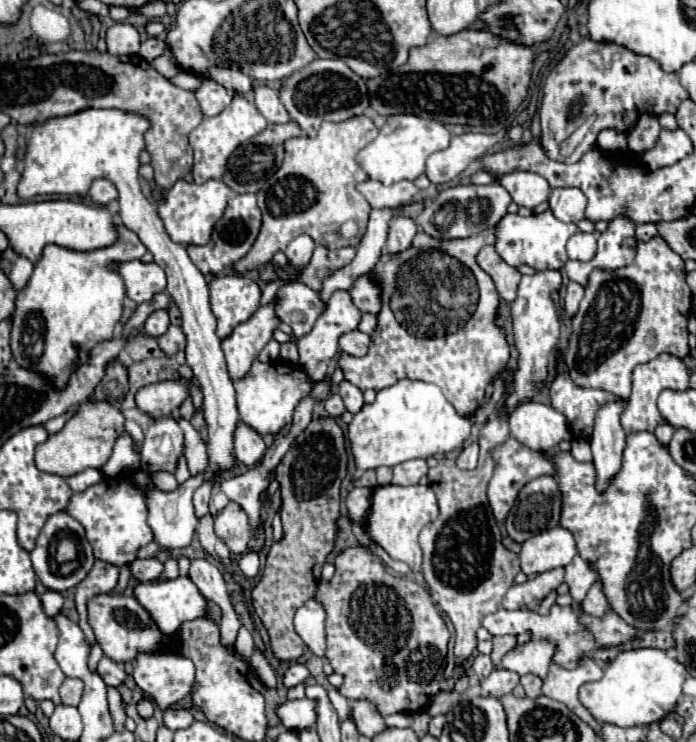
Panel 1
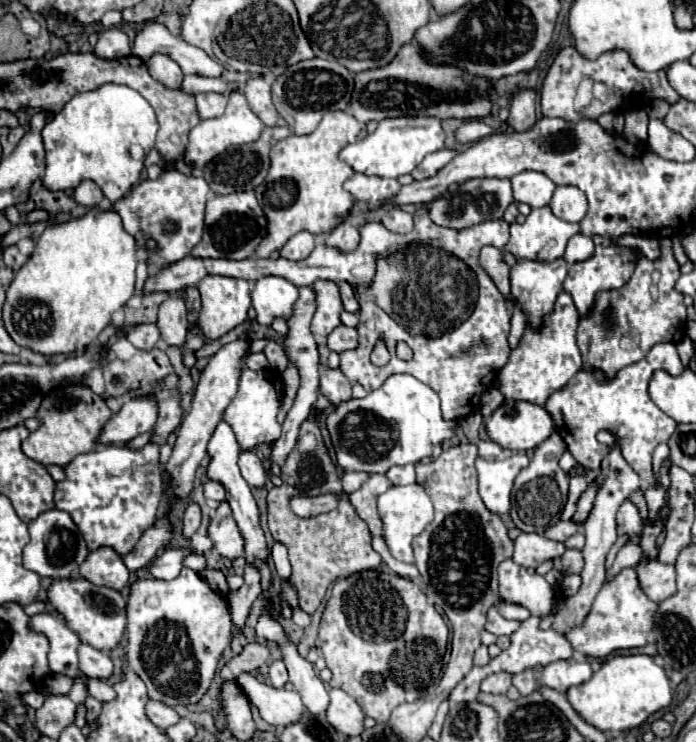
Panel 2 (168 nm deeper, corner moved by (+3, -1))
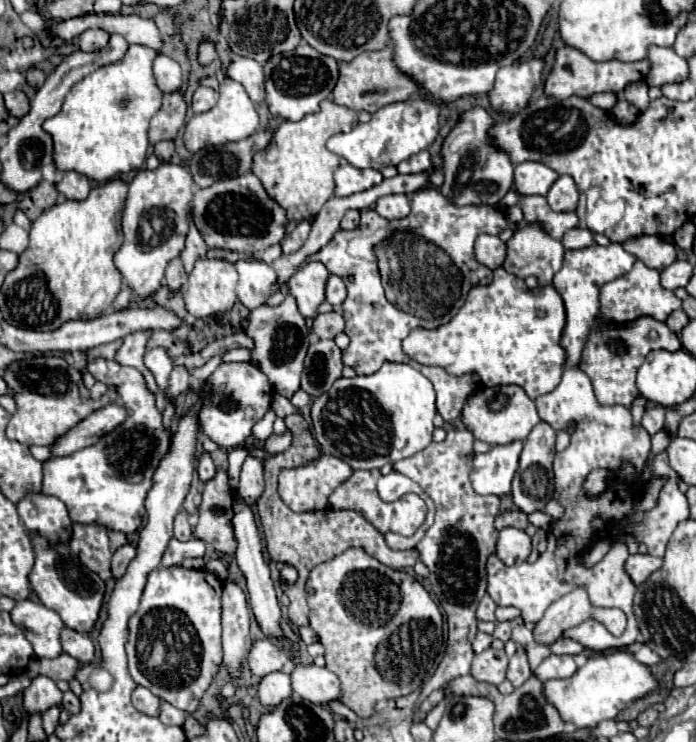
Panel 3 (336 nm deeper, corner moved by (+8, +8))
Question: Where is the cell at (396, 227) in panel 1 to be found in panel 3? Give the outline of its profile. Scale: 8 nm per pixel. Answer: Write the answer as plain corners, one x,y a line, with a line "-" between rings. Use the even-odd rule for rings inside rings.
388,195
376,201
376,213
384,219
404,219
410,215
410,201
406,195

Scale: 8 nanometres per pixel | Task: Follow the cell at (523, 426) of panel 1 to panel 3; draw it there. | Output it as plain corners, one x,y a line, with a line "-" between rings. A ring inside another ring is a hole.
506,385
506,387
482,387
474,395
470,395
470,399
462,409
462,421
474,433
476,439
488,445
506,445
516,439
524,441
536,427
536,423
540,423
540,417
534,401
524,393
522,387

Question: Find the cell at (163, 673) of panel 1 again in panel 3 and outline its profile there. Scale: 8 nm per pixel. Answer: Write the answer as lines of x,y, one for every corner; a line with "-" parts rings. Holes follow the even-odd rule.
180,565
168,569
158,567
148,573
140,607
128,623
130,635
126,643
126,653
128,653
132,679
136,681
136,685
150,689
162,701
168,701
186,713
196,711
200,697
212,683
212,677
218,673
218,667
222,663
220,593
222,593
222,581
216,575
208,573
206,569
184,569

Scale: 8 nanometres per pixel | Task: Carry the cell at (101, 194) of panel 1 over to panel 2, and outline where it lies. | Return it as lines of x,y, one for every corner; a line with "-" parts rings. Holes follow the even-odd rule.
83,180
83,182
75,188
73,198
75,198
77,204
97,206
97,204
103,200
103,192
101,192
101,188
99,188
93,180

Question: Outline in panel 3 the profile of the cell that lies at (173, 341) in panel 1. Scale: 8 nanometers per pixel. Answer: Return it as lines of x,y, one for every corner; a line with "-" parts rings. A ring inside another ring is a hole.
172,259
170,265
166,267
166,285
172,293
180,291
182,289
182,283
186,281
186,273
184,273
184,267
182,267
182,261
180,259

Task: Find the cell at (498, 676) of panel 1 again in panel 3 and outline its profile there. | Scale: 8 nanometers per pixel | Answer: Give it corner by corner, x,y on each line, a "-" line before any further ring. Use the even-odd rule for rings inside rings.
486,649
472,661
472,677
490,685
500,685
506,679
508,657
502,649

